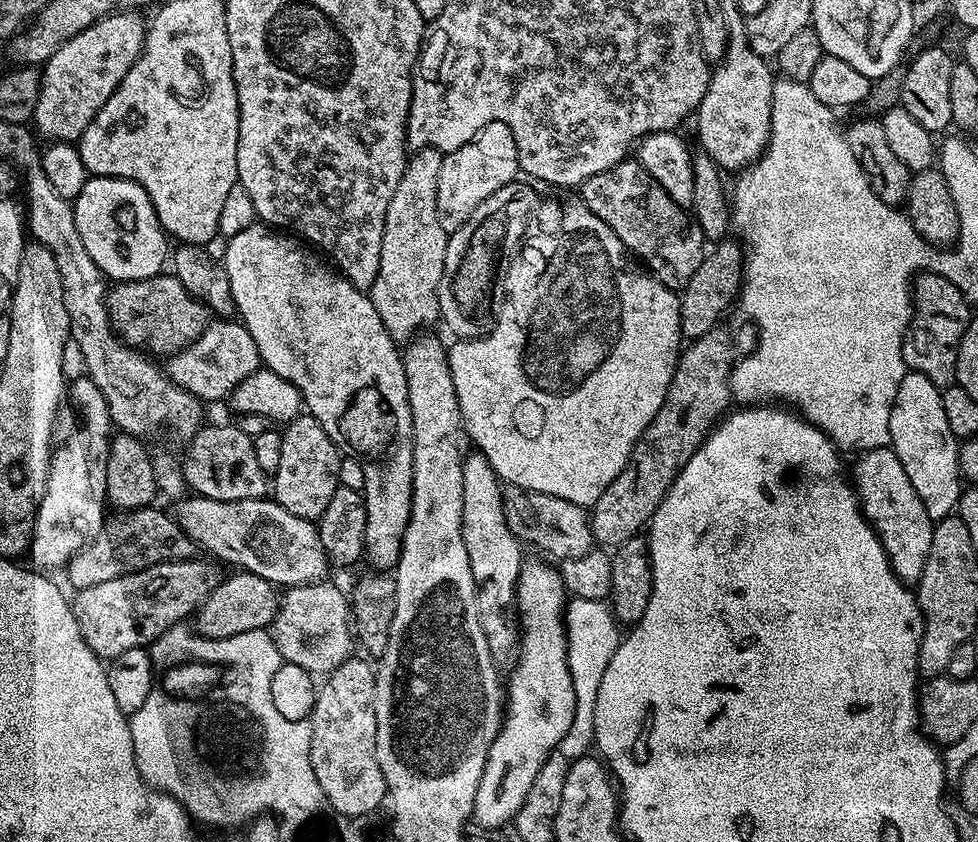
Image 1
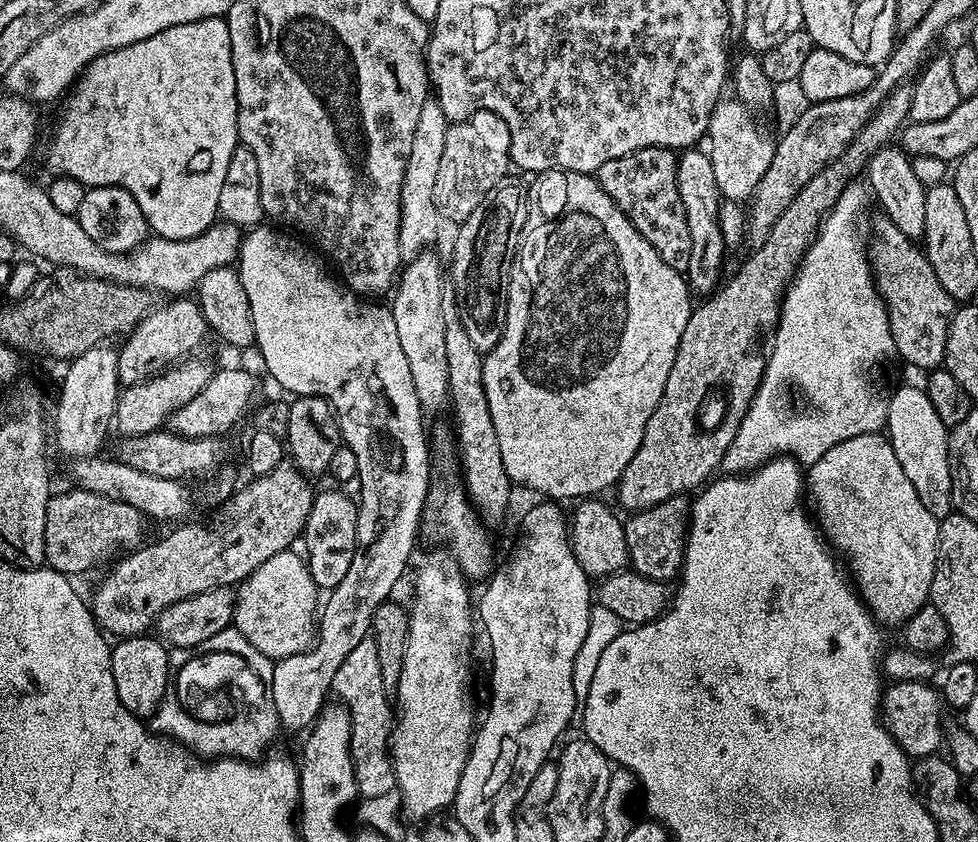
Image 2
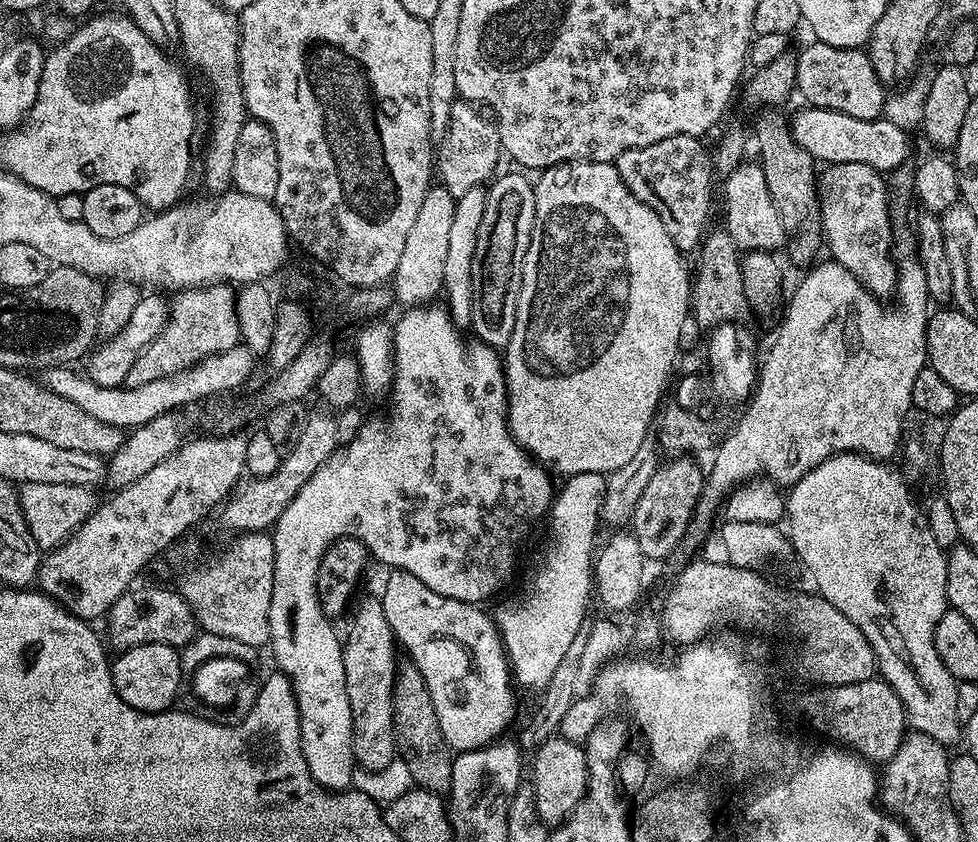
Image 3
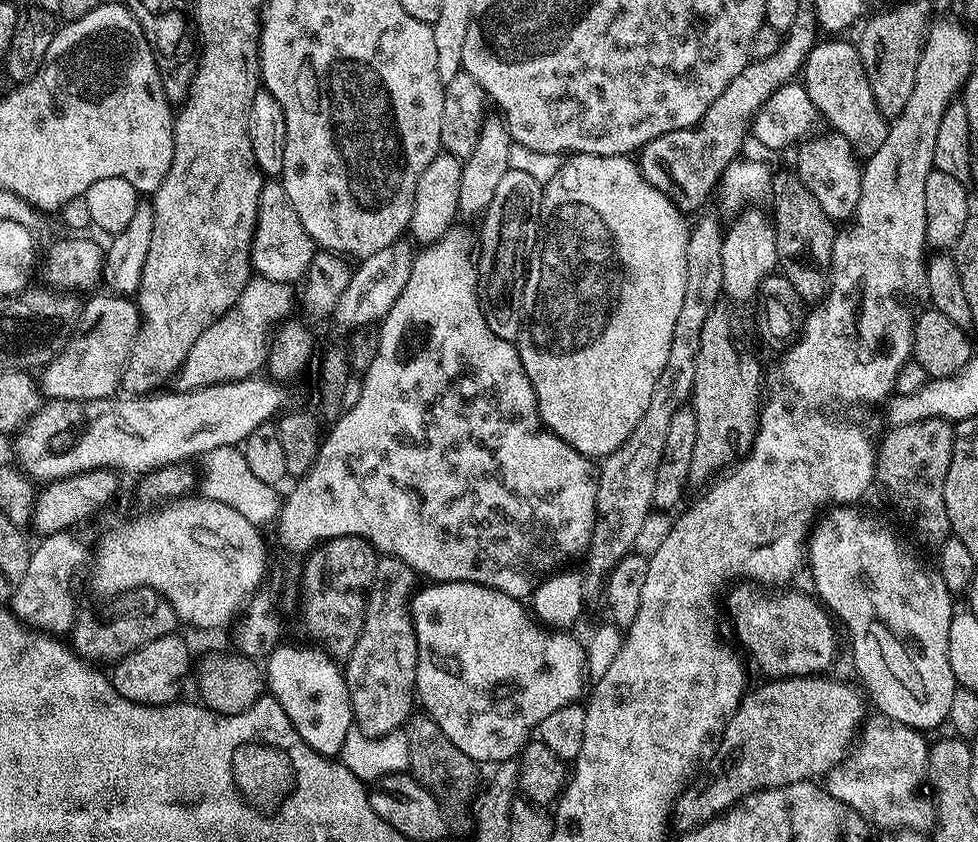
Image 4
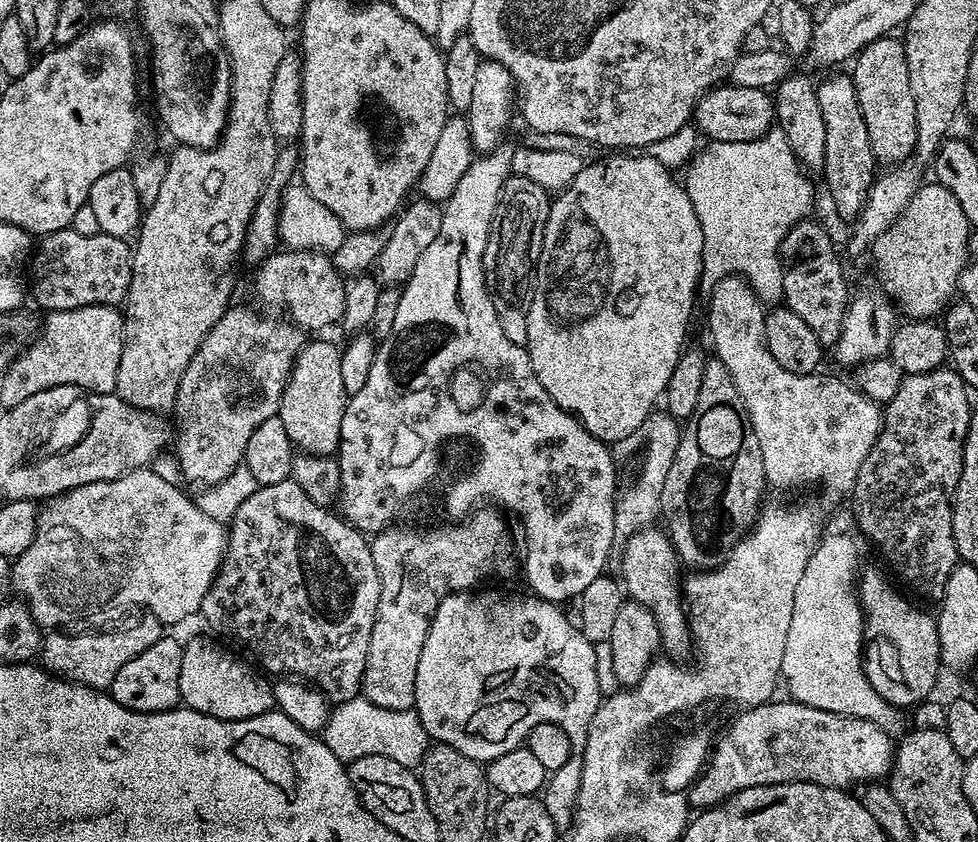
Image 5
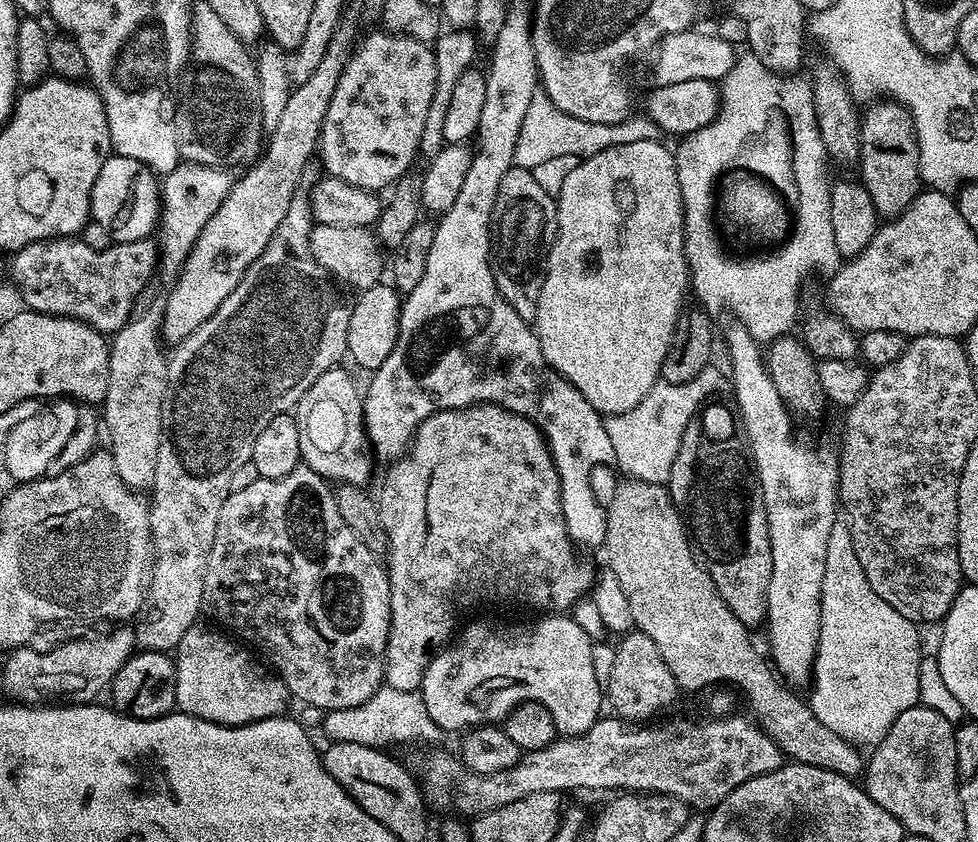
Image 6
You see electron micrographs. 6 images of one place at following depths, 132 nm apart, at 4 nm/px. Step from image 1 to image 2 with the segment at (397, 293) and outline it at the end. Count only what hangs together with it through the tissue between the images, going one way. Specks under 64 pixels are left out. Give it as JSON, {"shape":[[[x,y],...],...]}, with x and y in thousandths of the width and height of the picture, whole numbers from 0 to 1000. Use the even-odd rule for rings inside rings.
{"shape":[[[440,116],[427,134],[427,145],[423,150],[423,169],[419,172],[419,188],[415,190],[415,207],[411,211],[411,235],[409,236],[409,277],[407,292],[409,293],[410,310],[416,311],[428,304],[430,299],[441,296],[442,289],[450,280],[452,262],[448,249],[444,245],[444,215],[450,200],[452,177],[456,173],[456,154],[459,143],[452,135],[452,126],[445,116]]]}

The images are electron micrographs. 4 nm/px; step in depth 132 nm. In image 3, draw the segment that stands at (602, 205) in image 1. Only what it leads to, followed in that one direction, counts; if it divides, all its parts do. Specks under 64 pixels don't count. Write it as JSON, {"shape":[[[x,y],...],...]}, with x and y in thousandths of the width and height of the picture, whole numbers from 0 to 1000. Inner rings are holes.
{"shape":[[[693,159],[665,173],[640,178],[632,183],[628,192],[644,230],[677,259],[677,268],[681,268],[689,292],[697,302],[711,300],[715,296],[725,270],[724,255],[728,252],[730,205],[728,188],[725,177],[720,177],[720,169],[710,162]]]}

